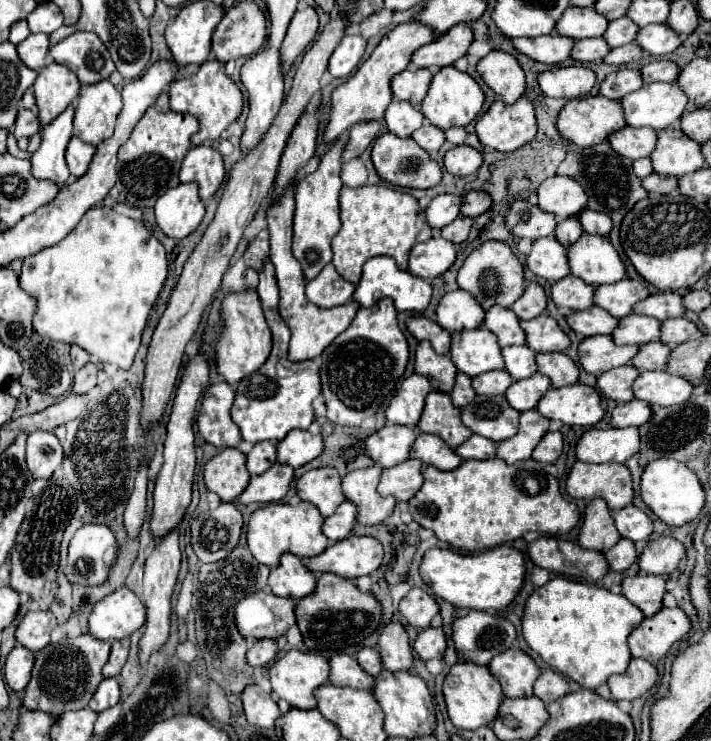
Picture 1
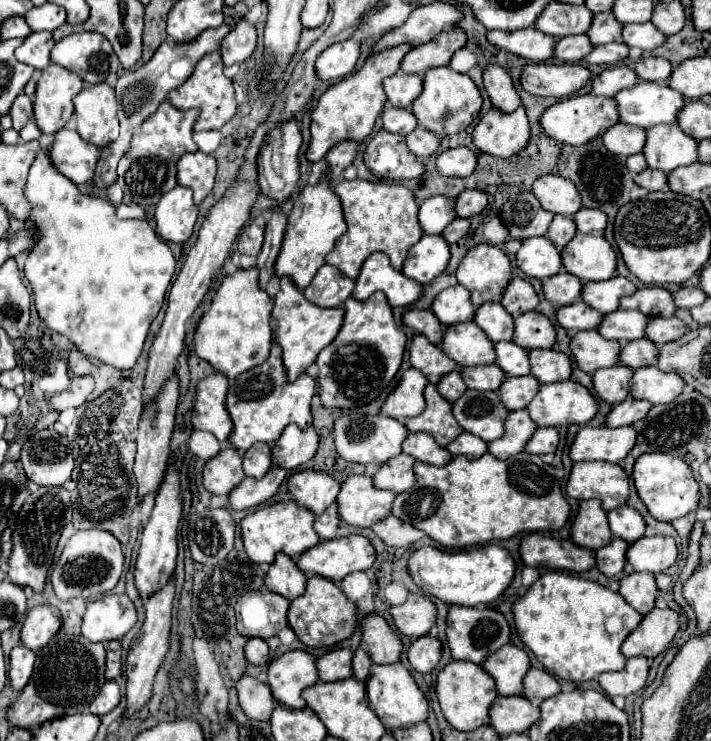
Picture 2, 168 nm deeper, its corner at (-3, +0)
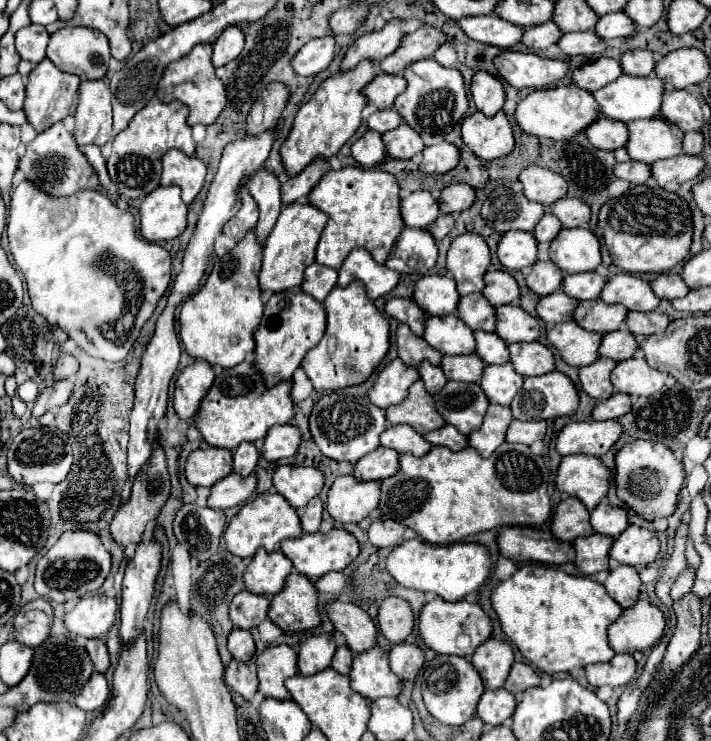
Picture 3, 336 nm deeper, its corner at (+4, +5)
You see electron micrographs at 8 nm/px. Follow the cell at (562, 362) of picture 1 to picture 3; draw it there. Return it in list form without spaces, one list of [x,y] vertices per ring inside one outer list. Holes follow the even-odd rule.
[[[516,342],[508,344],[510,364],[520,376],[536,376],[532,372],[552,372],[554,354],[548,346],[540,342]]]

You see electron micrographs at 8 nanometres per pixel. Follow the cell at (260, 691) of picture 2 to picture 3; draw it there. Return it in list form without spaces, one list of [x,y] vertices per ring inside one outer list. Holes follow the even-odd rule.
[[[230,660],[230,664],[226,666],[224,672],[224,682],[230,690],[238,692],[240,696],[244,696],[246,700],[252,700],[252,696],[258,690],[258,678],[256,672],[252,672],[244,662],[240,660]]]

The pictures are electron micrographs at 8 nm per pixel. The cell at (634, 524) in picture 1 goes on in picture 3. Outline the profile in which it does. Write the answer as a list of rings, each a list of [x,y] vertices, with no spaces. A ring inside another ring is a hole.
[[[602,500],[592,512],[590,512],[590,522],[596,534],[602,532],[614,532],[614,534],[602,534],[602,536],[620,536],[616,532],[624,532],[628,528],[628,518],[626,510],[612,506],[608,500]]]

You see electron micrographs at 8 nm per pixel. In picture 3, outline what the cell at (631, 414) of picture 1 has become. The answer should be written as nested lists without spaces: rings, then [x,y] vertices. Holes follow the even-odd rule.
[[[612,394],[608,400],[598,402],[592,410],[592,420],[616,420],[630,412],[632,400],[628,394]]]

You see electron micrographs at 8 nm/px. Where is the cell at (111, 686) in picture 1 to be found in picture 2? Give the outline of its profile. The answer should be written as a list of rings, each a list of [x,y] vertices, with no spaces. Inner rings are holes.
[[[107,681],[101,689],[101,693],[95,697],[95,701],[91,703],[91,713],[93,715],[105,715],[109,711],[113,711],[121,701],[121,689],[115,681]]]

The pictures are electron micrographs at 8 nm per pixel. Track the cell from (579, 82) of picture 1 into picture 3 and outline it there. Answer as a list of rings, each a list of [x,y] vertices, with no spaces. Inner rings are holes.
[[[504,50],[494,60],[498,74],[514,88],[546,88],[564,78],[568,64],[562,60],[540,58],[530,52]]]

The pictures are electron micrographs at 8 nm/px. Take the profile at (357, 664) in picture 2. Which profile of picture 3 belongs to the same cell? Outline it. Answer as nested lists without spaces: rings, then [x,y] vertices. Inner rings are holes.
[[[338,646],[330,666],[332,666],[336,672],[340,672],[340,674],[348,674],[348,672],[350,672],[350,666],[352,666],[352,658],[354,658],[354,656],[352,656],[352,652],[350,652],[348,646]]]

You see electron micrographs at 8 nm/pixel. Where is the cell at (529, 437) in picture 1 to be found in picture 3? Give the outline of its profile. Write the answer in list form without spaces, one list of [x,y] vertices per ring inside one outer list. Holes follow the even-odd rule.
[[[490,404],[488,412],[484,414],[484,422],[476,432],[468,434],[468,444],[480,452],[480,456],[488,458],[502,442],[512,422],[512,414],[508,406]]]

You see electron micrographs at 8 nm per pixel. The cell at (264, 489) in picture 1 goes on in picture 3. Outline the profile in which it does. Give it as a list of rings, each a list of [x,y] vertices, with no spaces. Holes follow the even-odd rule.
[[[232,472],[228,478],[222,478],[220,482],[216,482],[210,488],[210,496],[208,496],[208,506],[210,508],[218,508],[218,510],[226,510],[232,506],[240,506],[244,504],[250,494],[256,488],[256,476],[238,476],[236,472]]]

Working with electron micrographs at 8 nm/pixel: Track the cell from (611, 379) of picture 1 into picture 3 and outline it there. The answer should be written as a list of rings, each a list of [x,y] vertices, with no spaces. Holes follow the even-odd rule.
[[[598,358],[590,366],[580,368],[580,384],[582,390],[596,400],[606,400],[614,394],[614,388],[610,384],[610,372],[616,366],[616,362],[608,358]]]

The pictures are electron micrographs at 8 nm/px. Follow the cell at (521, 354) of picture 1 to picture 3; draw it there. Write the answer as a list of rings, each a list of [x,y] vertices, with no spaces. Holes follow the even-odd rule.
[[[474,332],[476,338],[476,354],[486,362],[486,364],[506,364],[508,362],[508,348],[506,342],[490,332]]]

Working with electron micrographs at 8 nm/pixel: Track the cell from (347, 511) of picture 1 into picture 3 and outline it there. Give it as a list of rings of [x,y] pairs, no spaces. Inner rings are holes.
[[[312,498],[312,500],[306,504],[304,516],[302,516],[302,512],[300,512],[302,530],[304,530],[304,532],[318,532],[320,522],[322,522],[322,502],[320,502],[320,498]]]

